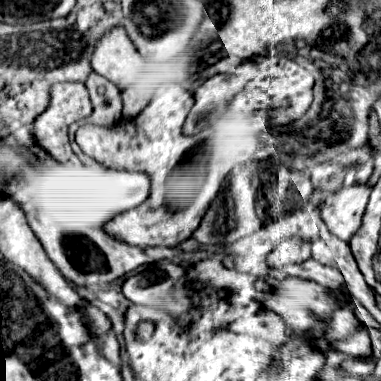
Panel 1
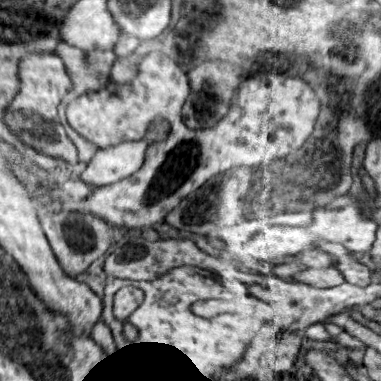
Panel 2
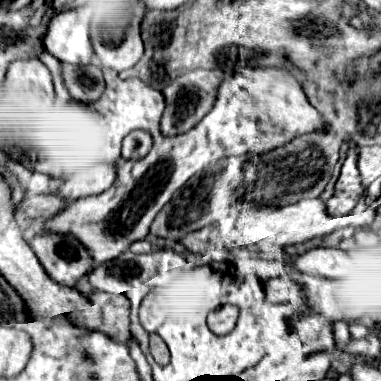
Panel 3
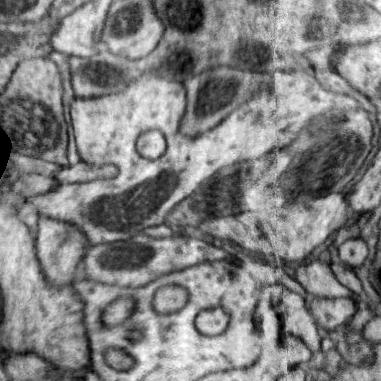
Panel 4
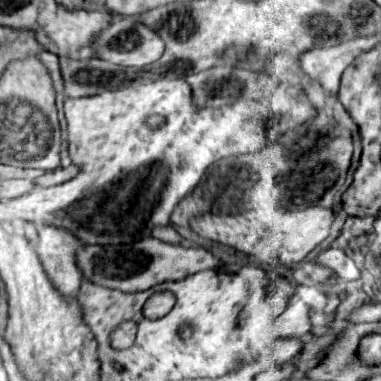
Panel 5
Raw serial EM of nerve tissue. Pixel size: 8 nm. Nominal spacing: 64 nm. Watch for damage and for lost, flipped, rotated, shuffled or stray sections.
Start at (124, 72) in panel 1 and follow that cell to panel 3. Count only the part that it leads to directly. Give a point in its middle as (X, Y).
(69, 42)

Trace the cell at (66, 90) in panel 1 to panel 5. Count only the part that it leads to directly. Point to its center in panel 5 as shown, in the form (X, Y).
(20, 129)

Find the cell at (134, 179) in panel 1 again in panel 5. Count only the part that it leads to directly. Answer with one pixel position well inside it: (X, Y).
(53, 178)

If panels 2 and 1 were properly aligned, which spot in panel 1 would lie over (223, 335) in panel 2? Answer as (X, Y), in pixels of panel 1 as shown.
(224, 361)

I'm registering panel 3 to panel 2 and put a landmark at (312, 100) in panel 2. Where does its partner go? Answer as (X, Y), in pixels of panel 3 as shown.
(298, 96)

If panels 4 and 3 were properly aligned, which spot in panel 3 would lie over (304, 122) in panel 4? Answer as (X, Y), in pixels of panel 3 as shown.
(278, 131)

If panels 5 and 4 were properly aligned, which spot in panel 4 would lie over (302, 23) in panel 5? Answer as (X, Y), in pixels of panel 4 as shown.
(296, 22)

